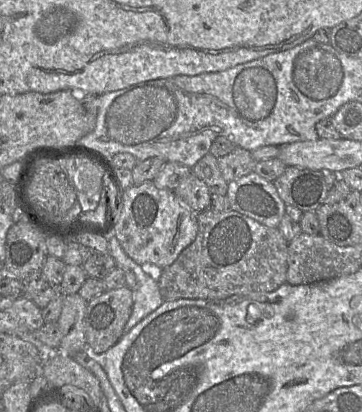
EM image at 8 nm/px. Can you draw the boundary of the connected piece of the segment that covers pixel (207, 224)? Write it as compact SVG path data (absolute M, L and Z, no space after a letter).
M205 210L197 214L197 223L198 232L195 240L179 254L170 266L163 268L158 285L165 301L220 300L254 292L272 292L287 282L289 242L279 228L265 226L233 210Z

